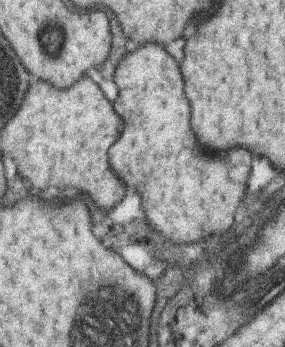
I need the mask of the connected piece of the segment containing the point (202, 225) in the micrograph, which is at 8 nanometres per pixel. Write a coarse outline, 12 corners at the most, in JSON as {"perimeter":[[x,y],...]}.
{"perimeter":[[147,44],[114,73],[113,172],[167,241],[233,226],[251,154],[213,156]]}

